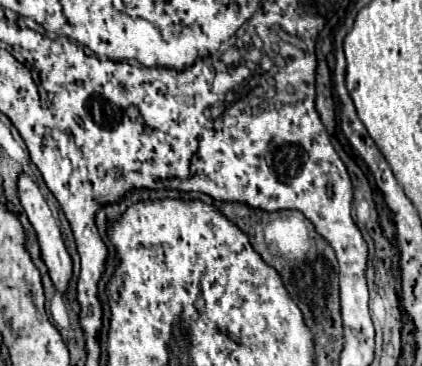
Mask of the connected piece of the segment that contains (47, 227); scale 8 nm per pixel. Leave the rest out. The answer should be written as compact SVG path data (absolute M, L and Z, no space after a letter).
M21 174L21 176L19 176L17 186L19 186L21 206L25 208L25 214L27 214L29 222L33 224L33 228L35 228L35 232L37 232L39 246L41 246L41 256L43 256L43 260L45 260L45 264L47 264L49 276L51 276L51 280L53 280L57 292L59 292L61 296L65 296L65 294L67 294L67 284L69 284L71 274L73 274L73 262L71 262L69 252L65 250L61 232L59 232L59 224L57 224L57 220L53 218L53 214L51 214L51 210L49 210L49 206L47 206L47 200L45 200L43 194L39 192L37 184L35 184L27 174Z

